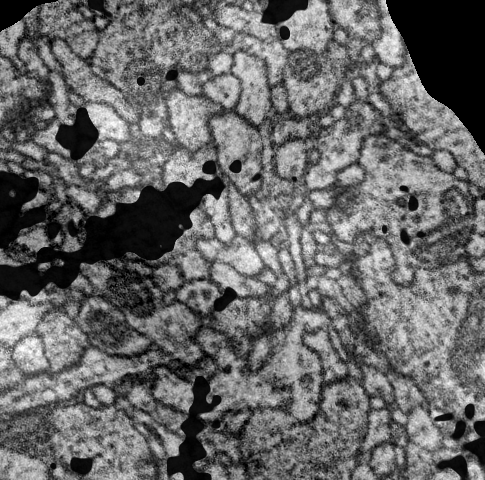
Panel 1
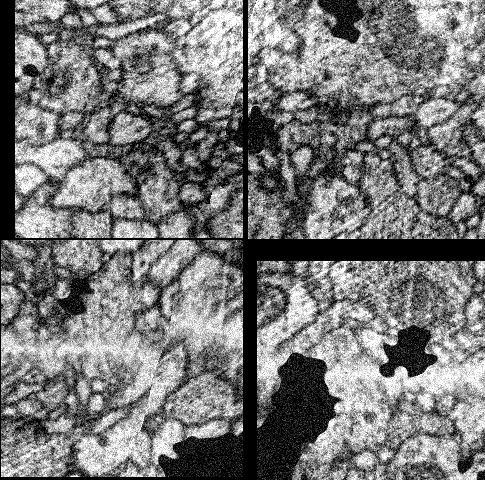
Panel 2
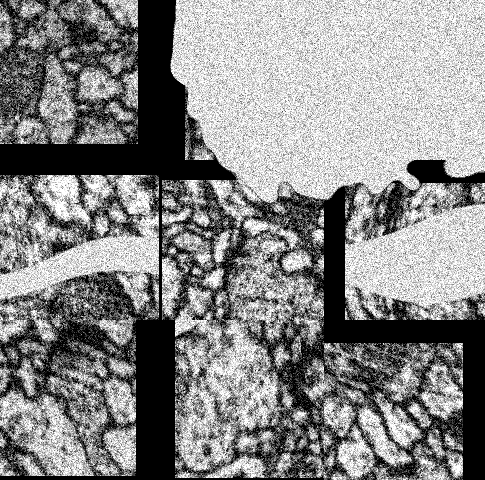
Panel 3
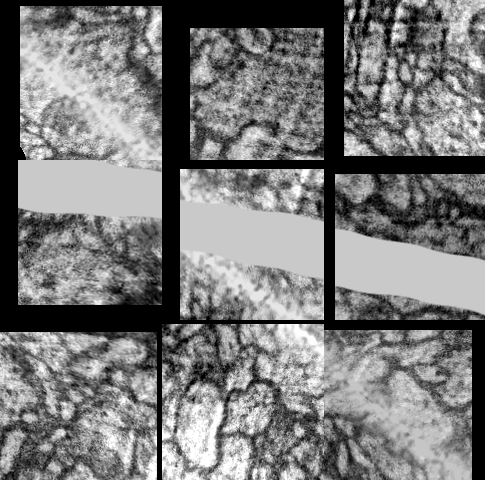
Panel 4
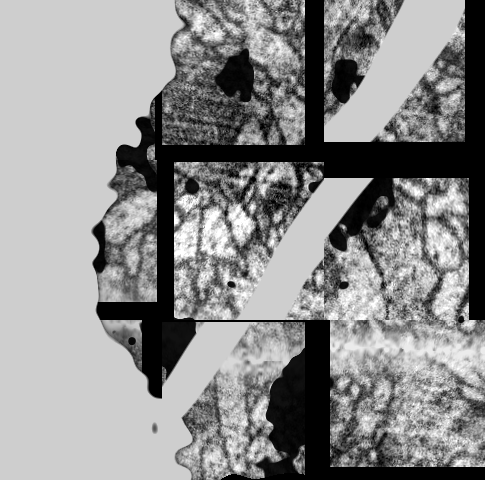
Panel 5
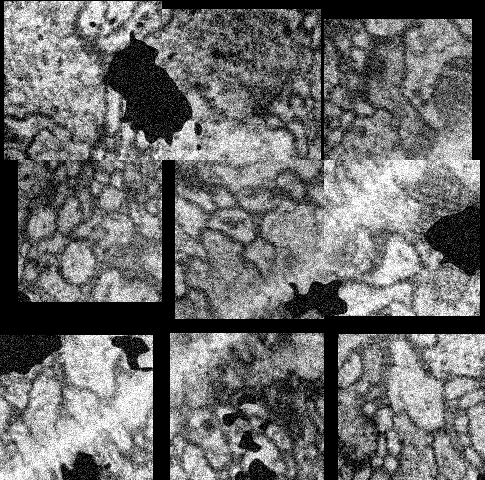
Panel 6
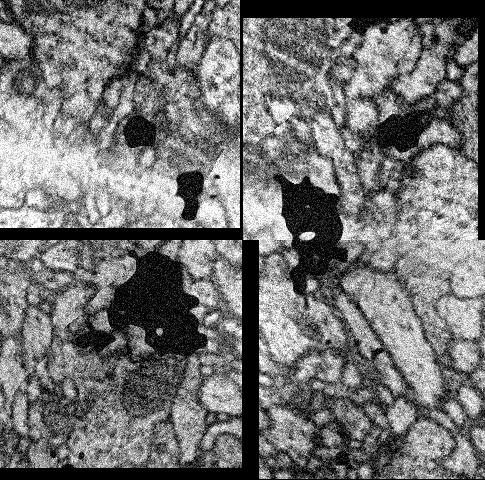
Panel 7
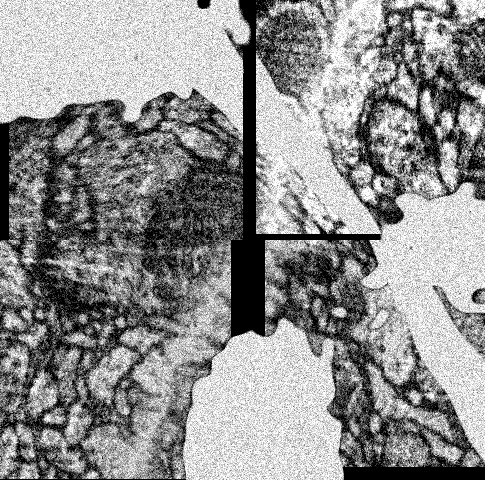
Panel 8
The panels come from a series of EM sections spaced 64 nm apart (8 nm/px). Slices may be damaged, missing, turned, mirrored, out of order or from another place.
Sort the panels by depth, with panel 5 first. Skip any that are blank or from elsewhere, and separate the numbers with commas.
5, 8, 3, 7, 2, 1, 4, 6

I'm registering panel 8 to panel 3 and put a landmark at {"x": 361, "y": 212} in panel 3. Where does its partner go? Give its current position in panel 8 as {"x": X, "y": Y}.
{"x": 341, "y": 115}

